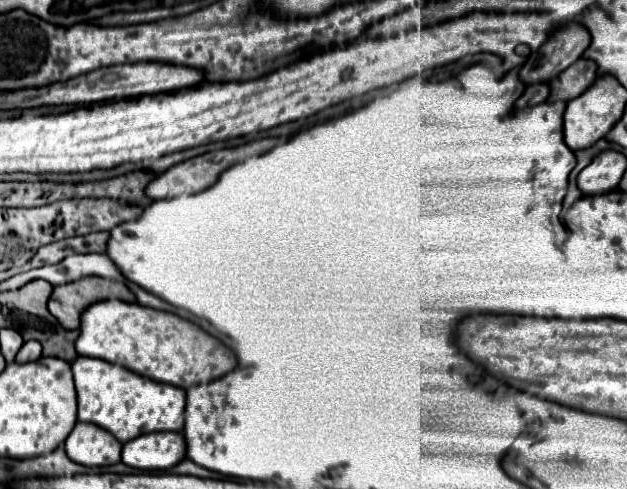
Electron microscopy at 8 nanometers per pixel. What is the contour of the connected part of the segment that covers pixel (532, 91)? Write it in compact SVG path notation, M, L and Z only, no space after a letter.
M532 84L524 90L524 94L516 100L514 108L516 110L524 110L528 106L536 106L542 104L548 98L548 84Z

